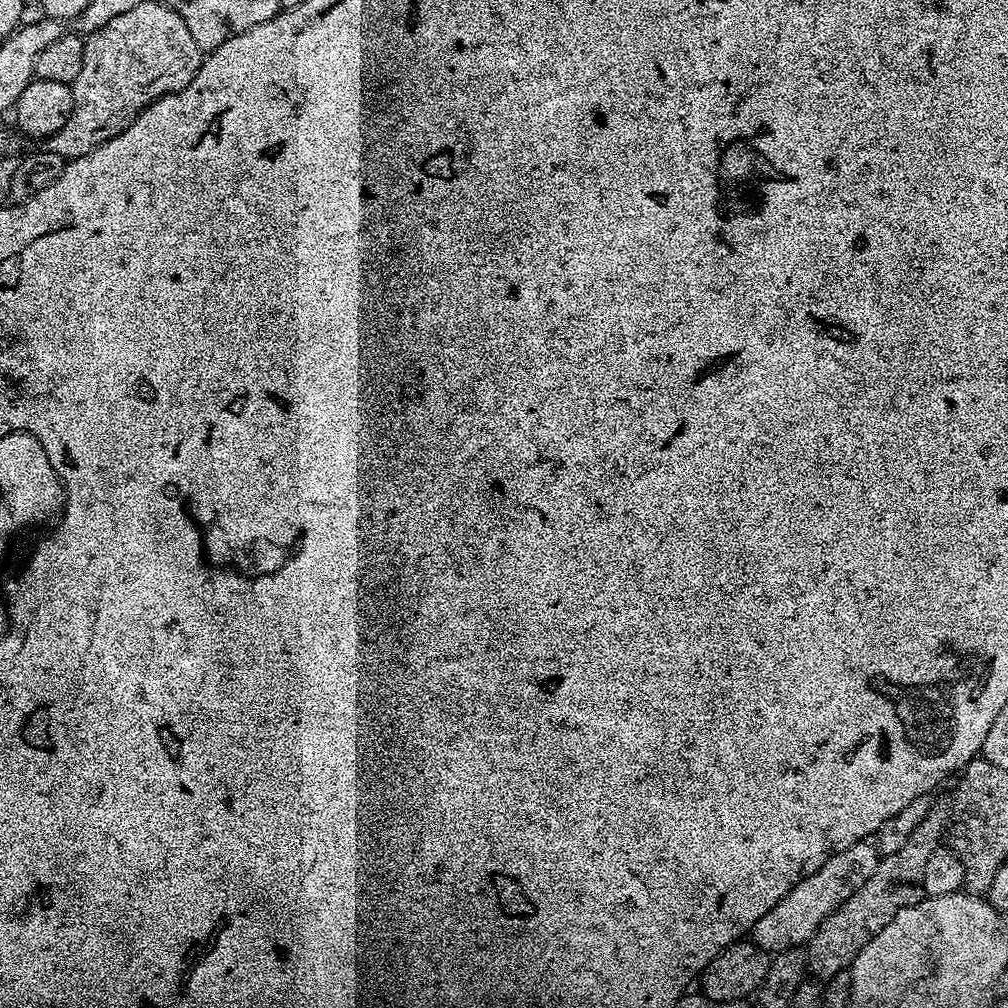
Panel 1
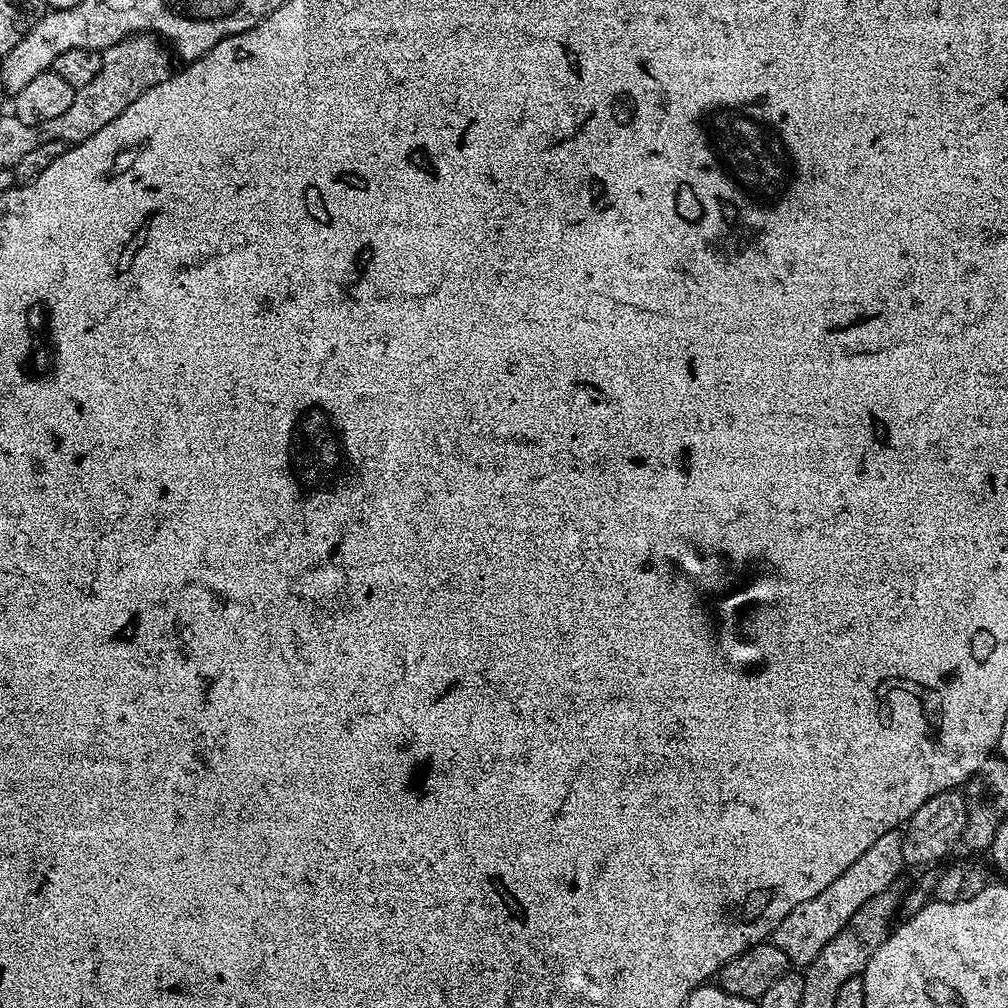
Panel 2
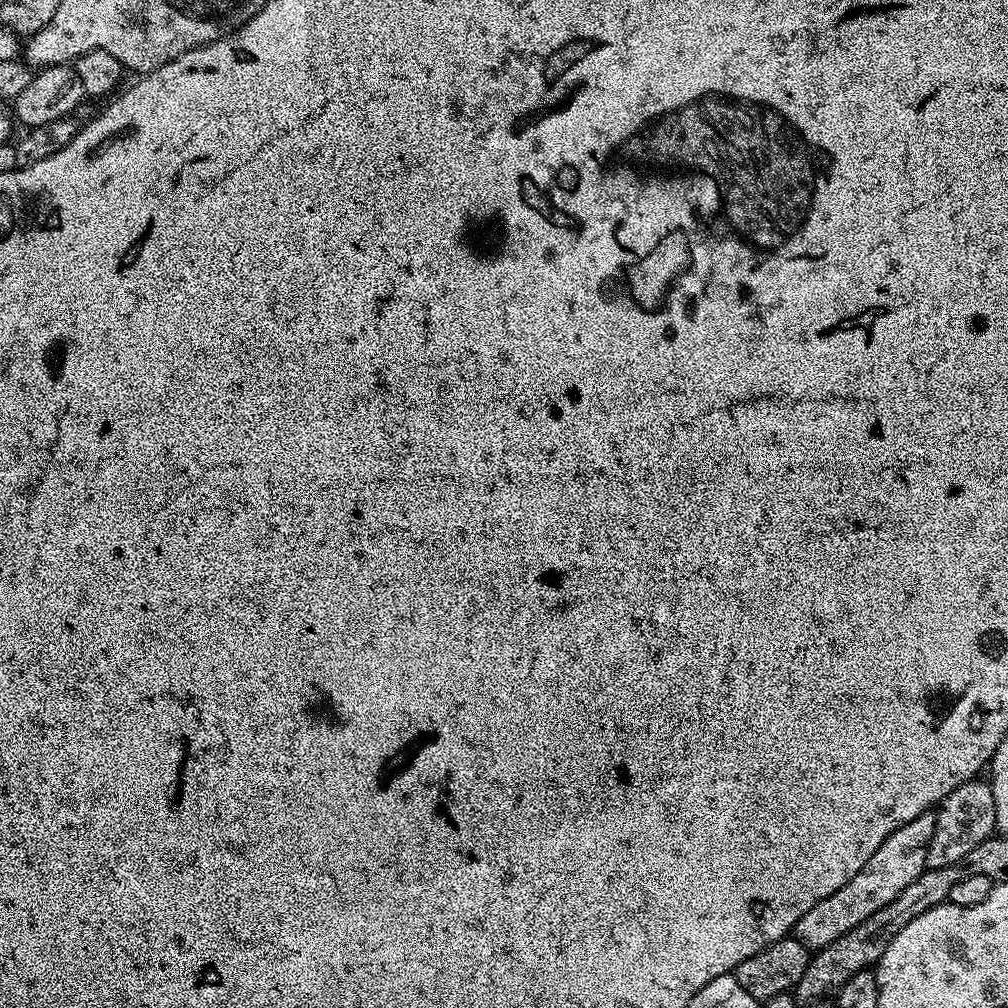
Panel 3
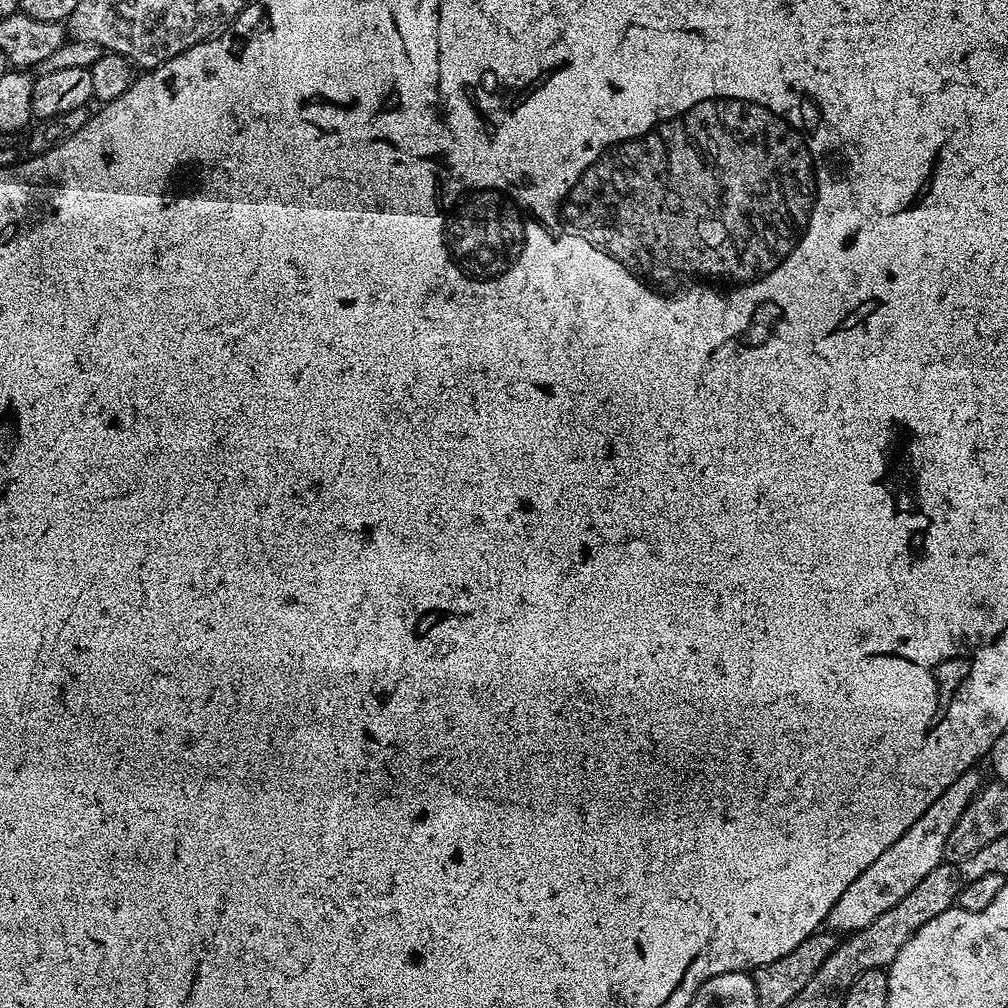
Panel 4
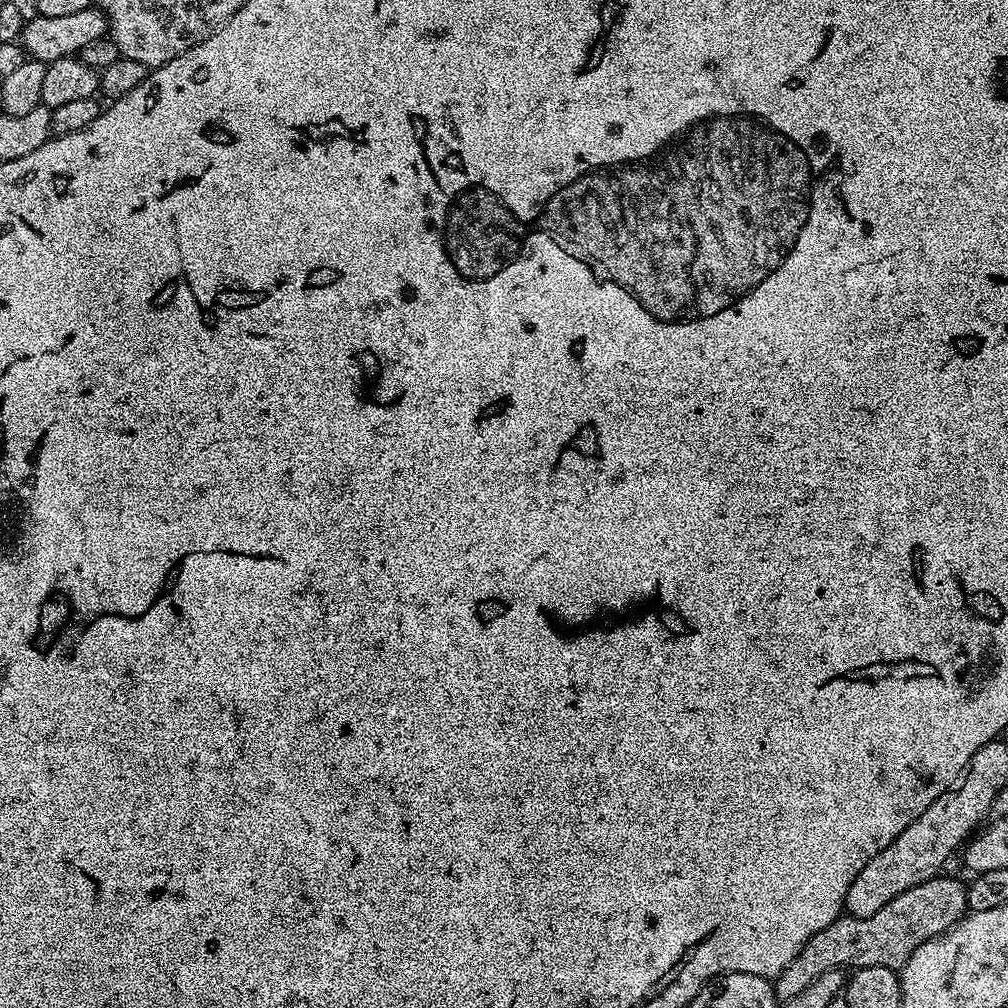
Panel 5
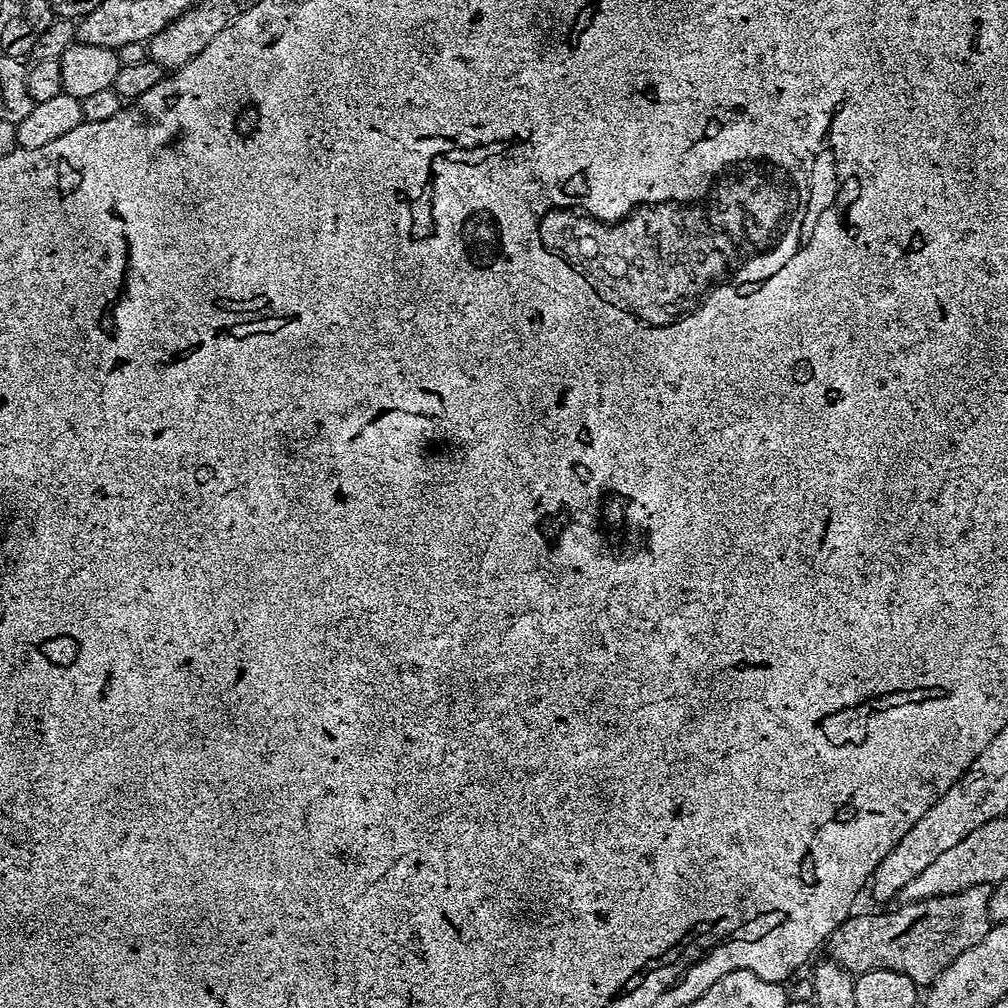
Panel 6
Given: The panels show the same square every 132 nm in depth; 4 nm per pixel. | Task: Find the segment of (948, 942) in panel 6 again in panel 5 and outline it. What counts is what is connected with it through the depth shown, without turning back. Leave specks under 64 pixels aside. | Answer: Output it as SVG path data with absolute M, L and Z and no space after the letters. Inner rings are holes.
M941 874L934 877L933 880L927 880L898 894L890 902L886 902L886 906L882 906L882 910L878 910L878 914L870 914L870 918L842 914L834 923L826 926L826 930L818 930L818 934L814 934L814 938L810 938L810 942L806 942L806 946L802 946L802 950L798 950L794 962L790 962L790 966L786 966L786 970L782 970L774 977L776 999L783 1002L802 994L802 990L806 990L806 986L810 986L810 982L814 982L814 978L819 978L822 974L835 968L855 970L866 966L886 966L899 970L908 961L910 954L914 954L914 950L918 950L918 946L922 946L922 942L947 932L959 920L963 920L967 912L968 890L965 881L963 879L955 880L952 876Z

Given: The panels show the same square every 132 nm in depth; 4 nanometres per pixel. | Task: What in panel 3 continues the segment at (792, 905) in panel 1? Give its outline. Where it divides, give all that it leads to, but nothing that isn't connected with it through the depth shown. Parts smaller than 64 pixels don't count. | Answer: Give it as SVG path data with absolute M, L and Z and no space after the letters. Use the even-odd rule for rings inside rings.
M931 811L918 814L914 822L906 822L906 826L894 830L894 834L890 834L890 838L886 838L886 842L882 842L874 854L870 854L870 862L866 862L866 866L862 866L862 870L858 870L858 874L854 874L846 886L842 886L842 890L834 890L830 898L822 898L818 906L806 910L806 914L798 918L794 929L795 939L810 950L825 948L830 946L830 942L842 938L846 930L854 930L858 922L866 922L870 914L894 902L894 898L898 898L898 894L902 894L902 890L906 890L906 886L910 886L910 882L914 882L914 878L918 878L918 874L928 867L926 854L930 838L934 838L935 825L936 814Z

